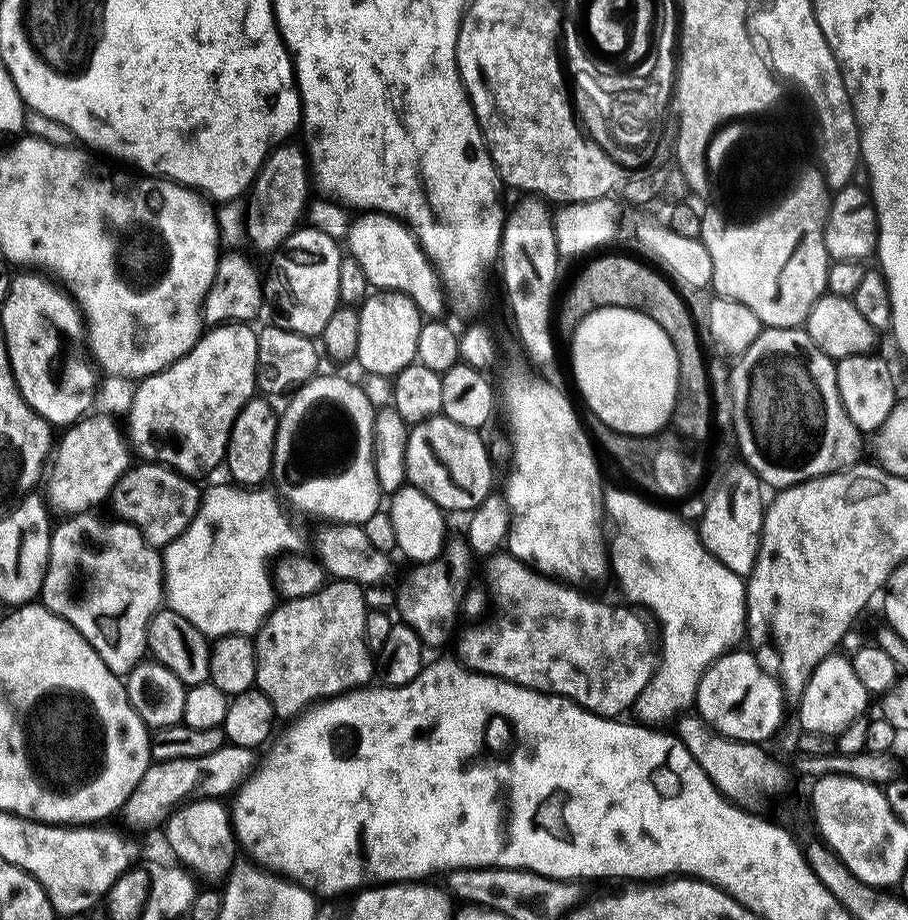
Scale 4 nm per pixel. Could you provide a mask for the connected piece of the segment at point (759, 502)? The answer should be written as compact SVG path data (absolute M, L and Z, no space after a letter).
M737 462L723 473L724 481L716 488L716 493L708 500L704 508L704 517L698 523L698 535L704 548L722 566L734 574L747 578L752 574L752 567L760 549L760 532L764 528L766 496L760 493L762 481L747 464Z

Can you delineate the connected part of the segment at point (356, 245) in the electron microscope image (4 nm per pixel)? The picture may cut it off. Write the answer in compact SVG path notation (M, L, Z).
M365 211L357 215L348 228L346 248L358 266L366 270L366 278L373 289L409 296L425 317L440 318L445 315L446 289L413 229L403 220L389 216L387 212Z

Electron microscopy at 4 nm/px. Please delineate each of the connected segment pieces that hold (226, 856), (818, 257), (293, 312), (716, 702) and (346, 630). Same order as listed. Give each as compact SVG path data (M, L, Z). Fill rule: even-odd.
M216 798L189 799L181 803L169 815L162 831L172 847L172 852L177 861L187 869L193 868L212 880L223 881L231 873L238 857L238 841L230 819L227 807L223 808L221 801Z
M808 172L802 178L796 176L796 188L790 190L790 198L773 203L759 218L758 222L750 222L749 228L728 228L727 215L723 211L720 212L716 208L706 211L700 217L700 241L706 246L706 250L710 254L710 262L712 263L712 282L711 291L717 296L725 296L734 302L742 302L742 306L750 306L750 310L754 310L754 314L758 314L761 325L764 328L798 328L805 323L809 310L814 302L820 296L828 292L828 265L830 257L826 246L824 245L824 222L828 218L828 206L830 203L830 189L816 172Z
M311 226L297 227L279 248L271 253L272 265L263 281L263 295L267 303L280 311L283 327L309 338L323 333L330 314L340 304L338 294L338 266L342 248L337 240Z
M736 651L725 652L704 671L694 708L699 717L723 737L745 742L765 742L780 728L786 693L779 679L773 673L771 676L750 653Z
M333 579L320 591L306 598L294 598L277 603L254 634L256 646L255 687L274 706L277 717L296 718L317 702L363 688L374 676L374 656L364 645L364 631L369 607L364 602L364 588L349 580Z

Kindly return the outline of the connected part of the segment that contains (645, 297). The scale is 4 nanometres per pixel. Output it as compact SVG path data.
M599 256L592 258L597 260L587 261L589 264L577 274L576 281L569 286L568 293L564 296L564 301L561 304L559 301L559 331L561 328L565 334L575 332L582 318L586 318L599 308L629 308L654 318L654 322L658 322L658 326L662 326L662 330L666 330L666 334L674 342L678 354L681 393L696 392L696 400L704 400L704 425L711 429L714 421L712 387L708 381L708 361L704 345L700 343L694 318L686 302L681 298L677 285L655 267L647 268L642 261L635 260L632 256Z

